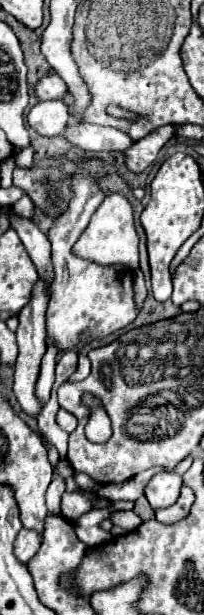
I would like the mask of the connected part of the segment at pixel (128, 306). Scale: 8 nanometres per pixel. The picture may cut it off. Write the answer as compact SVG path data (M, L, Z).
M91 161L87 167L81 167L83 173L73 175L75 197L71 207L59 221L49 229L49 241L53 245L53 283L51 283L51 301L47 309L47 337L53 341L59 353L75 349L79 345L99 341L111 333L125 329L135 317L137 309L133 303L133 273L123 265L99 267L87 263L71 253L75 239L87 227L95 209L103 203L105 195L97 185L97 175L103 175L99 161Z

